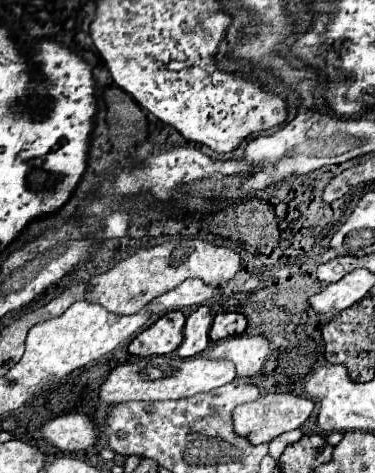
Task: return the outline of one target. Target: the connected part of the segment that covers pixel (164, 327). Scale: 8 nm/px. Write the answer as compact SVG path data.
M170 312L156 320L152 326L142 330L130 344L128 354L132 356L154 356L154 354L170 354L182 342L184 314Z

